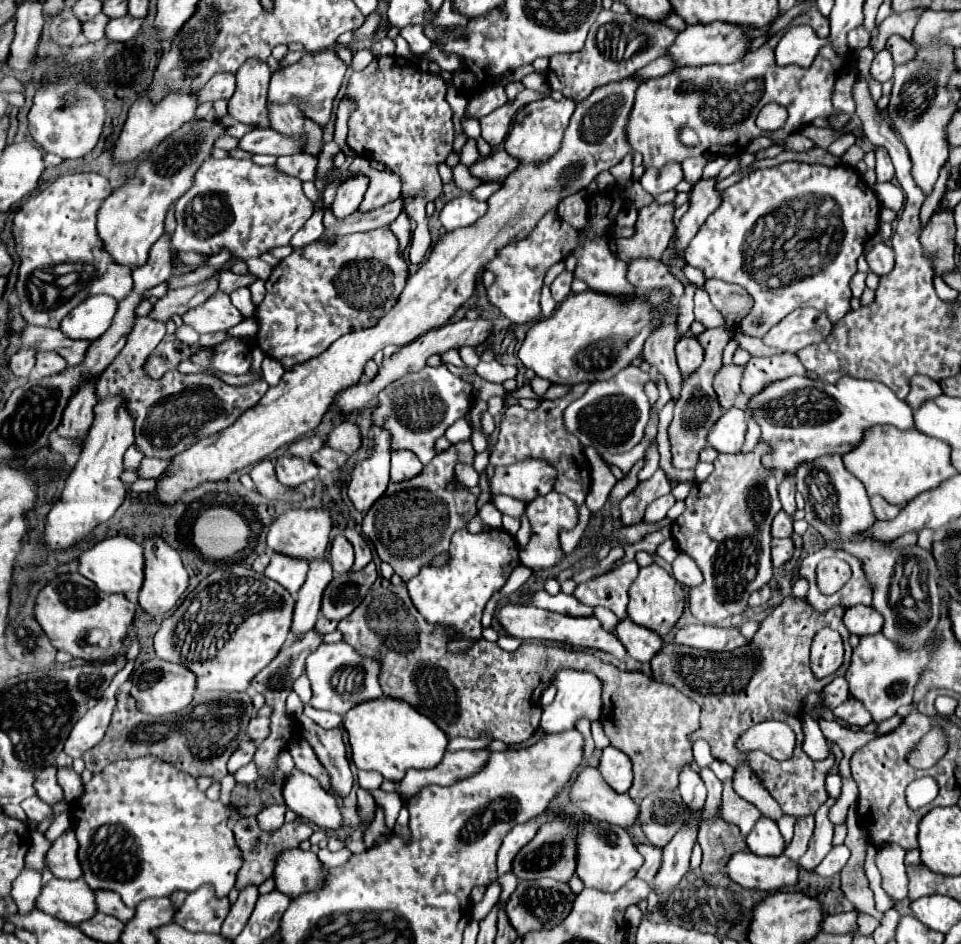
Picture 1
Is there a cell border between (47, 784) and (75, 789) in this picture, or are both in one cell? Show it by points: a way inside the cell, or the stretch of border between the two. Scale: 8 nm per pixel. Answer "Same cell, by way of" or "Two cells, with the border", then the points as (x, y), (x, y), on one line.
Two cells, with the border (57, 769), (58, 784), (60, 784), (62, 790), (64, 791), (65, 799)

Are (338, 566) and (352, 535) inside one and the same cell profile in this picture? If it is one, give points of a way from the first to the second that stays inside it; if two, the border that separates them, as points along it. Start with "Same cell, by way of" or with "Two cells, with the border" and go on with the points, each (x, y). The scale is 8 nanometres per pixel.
Two cells, with the border (342, 533), (350, 541), (350, 544), (352, 544), (353, 551), (355, 554), (354, 563), (353, 566), (350, 568), (349, 573)

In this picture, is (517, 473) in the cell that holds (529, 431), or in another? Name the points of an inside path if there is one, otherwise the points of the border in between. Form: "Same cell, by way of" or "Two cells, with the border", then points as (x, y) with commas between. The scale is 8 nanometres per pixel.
Two cells, with the border (496, 469), (521, 463), (525, 459), (546, 460), (546, 462), (550, 462), (556, 468), (555, 472), (558, 473), (556, 474), (553, 491)

